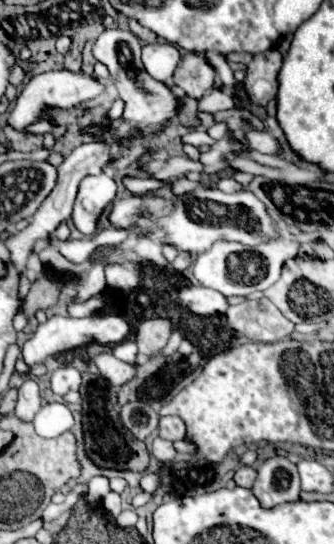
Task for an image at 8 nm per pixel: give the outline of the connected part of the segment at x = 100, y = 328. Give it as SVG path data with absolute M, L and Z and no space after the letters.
M105 314L105 316L89 316L89 318L63 318L63 316L53 316L45 324L37 328L37 332L23 344L23 360L27 366L33 366L37 362L43 362L47 356L55 356L59 352L89 344L89 342L99 342L99 344L117 344L129 336L129 324L115 314Z

